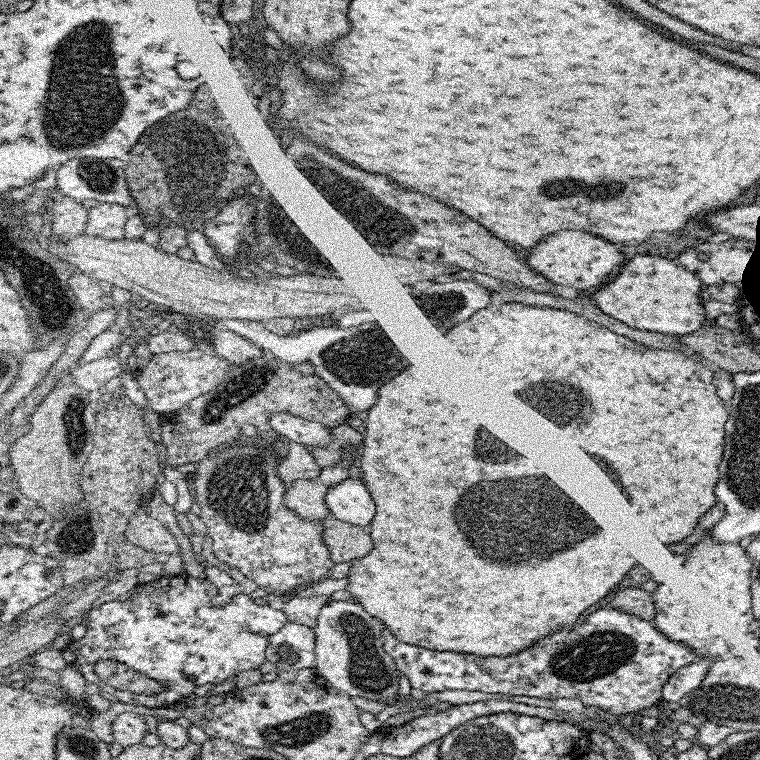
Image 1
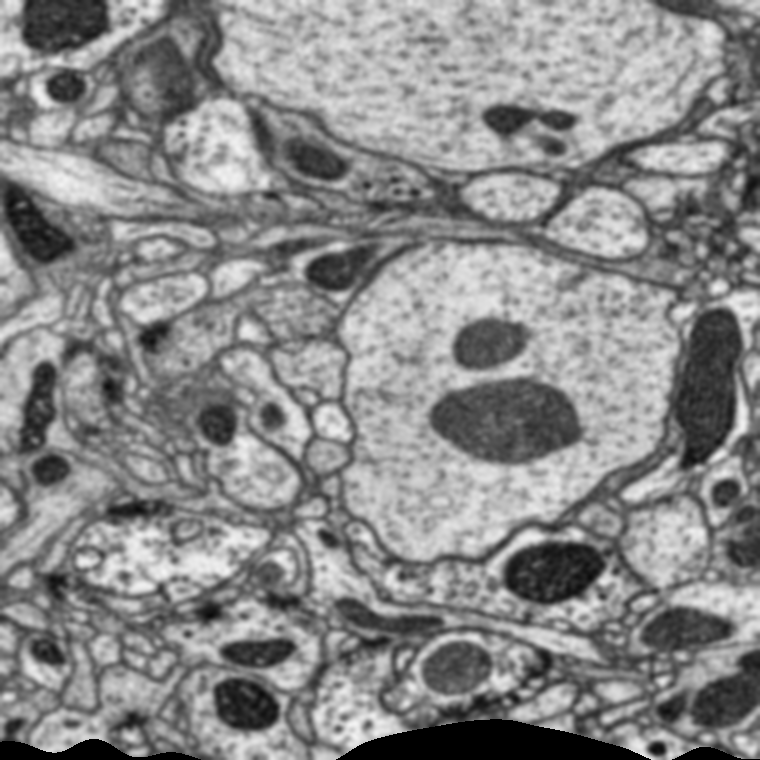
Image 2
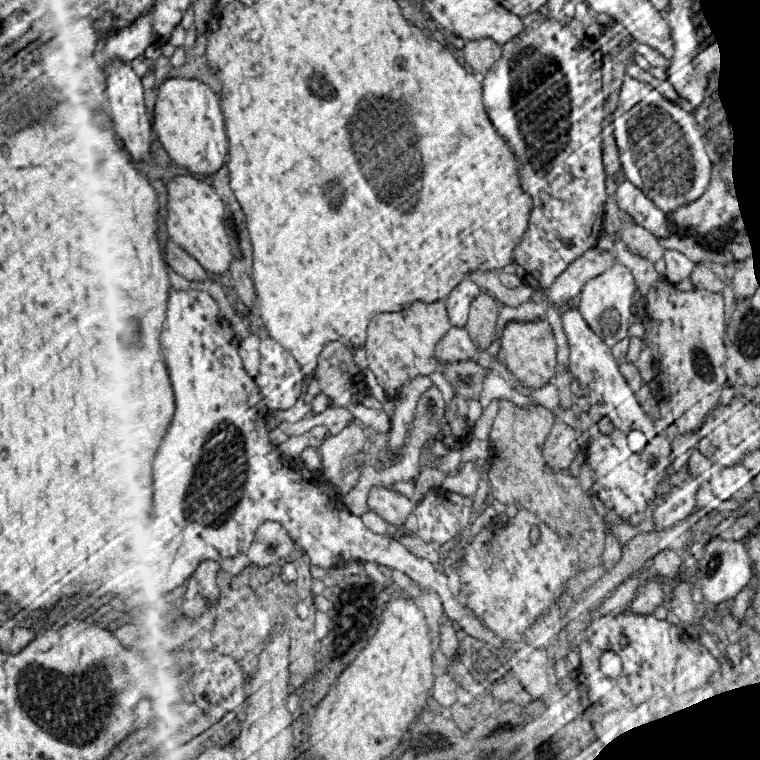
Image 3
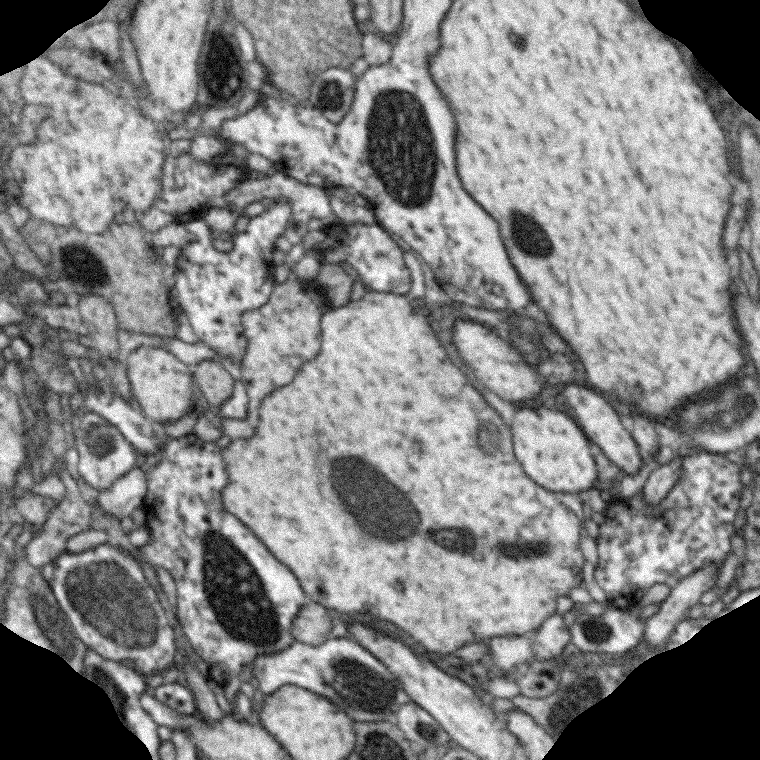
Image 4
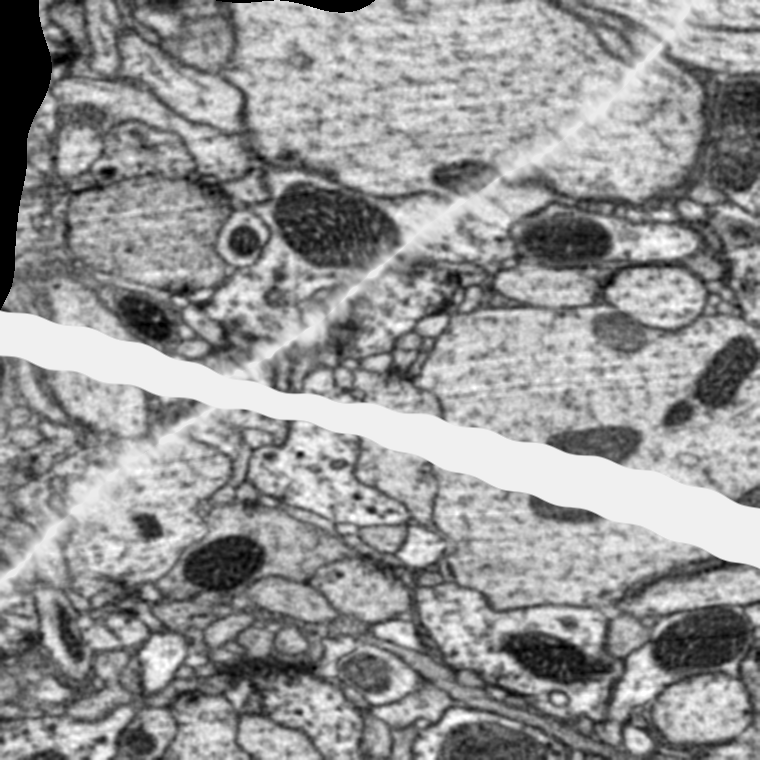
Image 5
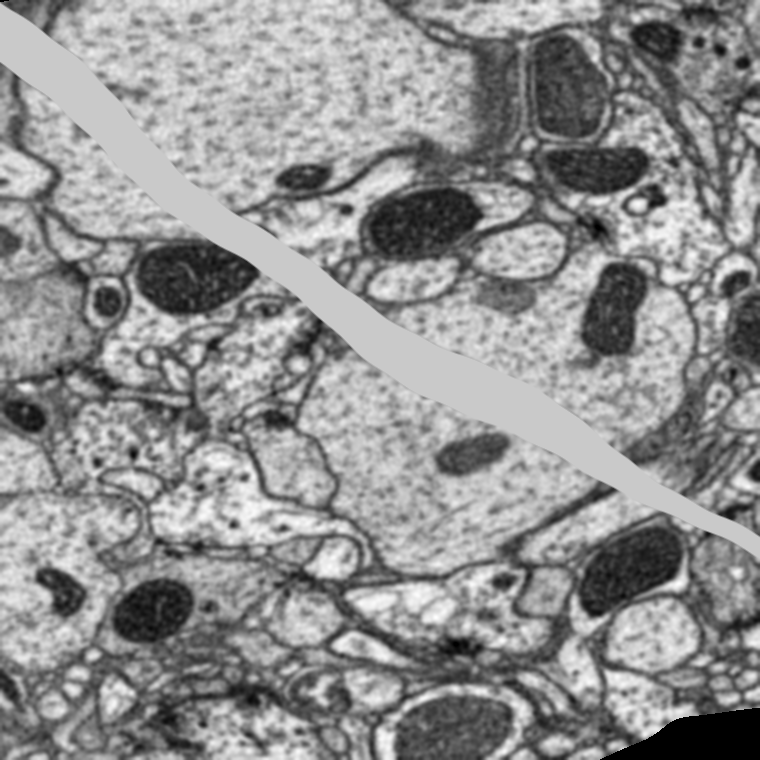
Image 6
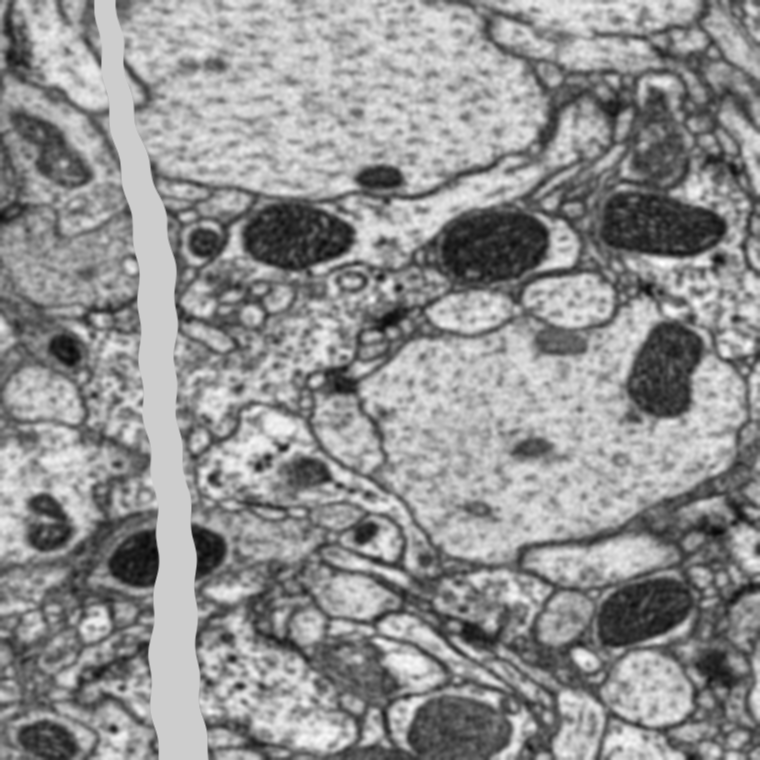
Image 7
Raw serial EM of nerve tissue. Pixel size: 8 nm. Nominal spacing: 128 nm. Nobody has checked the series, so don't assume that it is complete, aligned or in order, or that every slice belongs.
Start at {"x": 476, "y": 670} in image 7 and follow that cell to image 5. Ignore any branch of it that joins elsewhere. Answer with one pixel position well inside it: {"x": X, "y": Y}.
{"x": 403, "y": 633}

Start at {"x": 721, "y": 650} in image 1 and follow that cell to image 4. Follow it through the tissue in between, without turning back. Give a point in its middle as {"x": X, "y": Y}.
{"x": 315, "y": 733}

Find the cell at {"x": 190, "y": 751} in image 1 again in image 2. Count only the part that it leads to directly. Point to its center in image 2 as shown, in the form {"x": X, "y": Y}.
{"x": 66, "y": 740}

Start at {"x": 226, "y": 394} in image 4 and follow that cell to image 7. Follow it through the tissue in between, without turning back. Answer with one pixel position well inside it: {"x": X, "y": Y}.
{"x": 340, "y": 517}

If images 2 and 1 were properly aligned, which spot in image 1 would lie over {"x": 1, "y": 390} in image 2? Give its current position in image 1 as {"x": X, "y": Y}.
{"x": 27, "y": 465}

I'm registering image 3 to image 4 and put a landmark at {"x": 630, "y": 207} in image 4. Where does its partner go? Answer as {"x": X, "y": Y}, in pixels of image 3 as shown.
{"x": 35, "y": 351}

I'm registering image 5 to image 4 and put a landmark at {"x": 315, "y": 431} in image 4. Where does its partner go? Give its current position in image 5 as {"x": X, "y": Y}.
{"x": 491, "y": 502}

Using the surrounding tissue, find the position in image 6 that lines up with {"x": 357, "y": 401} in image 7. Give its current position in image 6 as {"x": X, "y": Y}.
{"x": 292, "y": 428}

